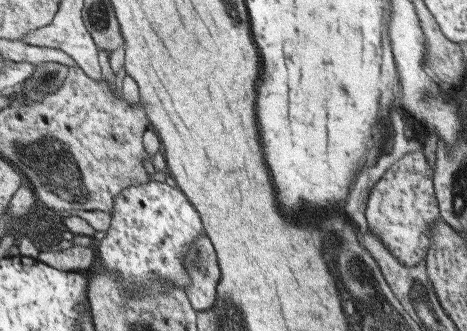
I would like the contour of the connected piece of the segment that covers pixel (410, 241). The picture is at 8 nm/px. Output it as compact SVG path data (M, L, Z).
M409 152L391 165L379 179L379 186L369 192L365 209L368 230L376 234L387 250L405 266L417 266L426 260L432 243L430 226L436 220L442 220L433 179L434 170L423 152Z

